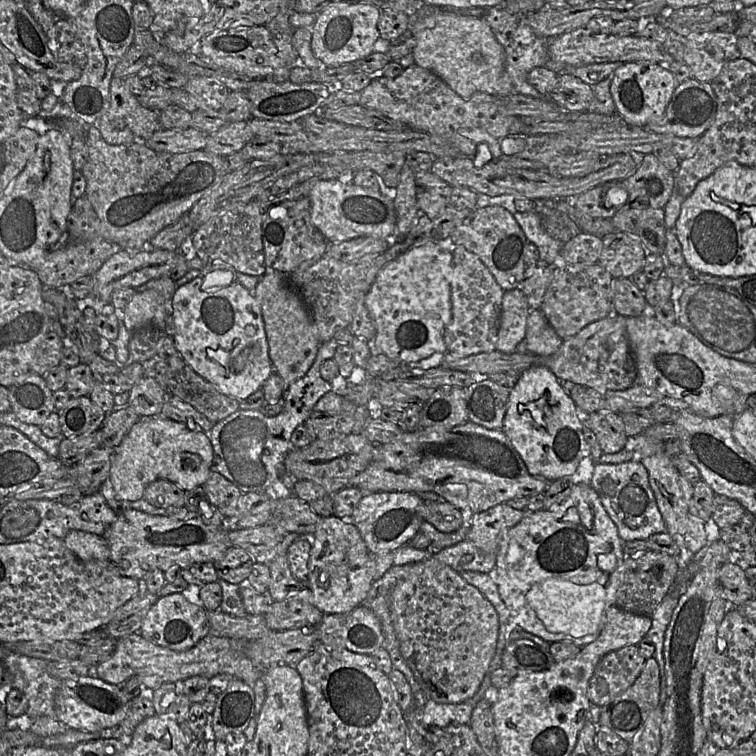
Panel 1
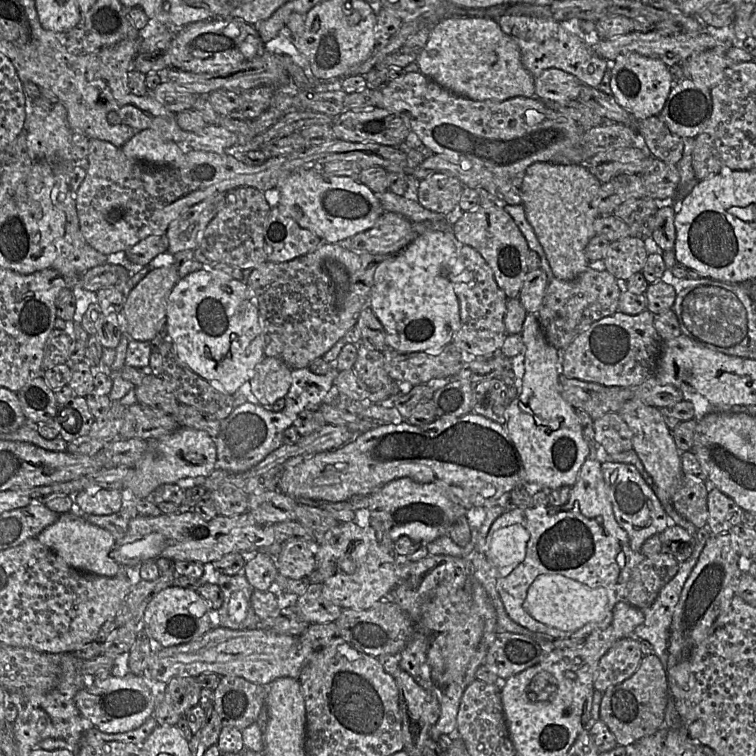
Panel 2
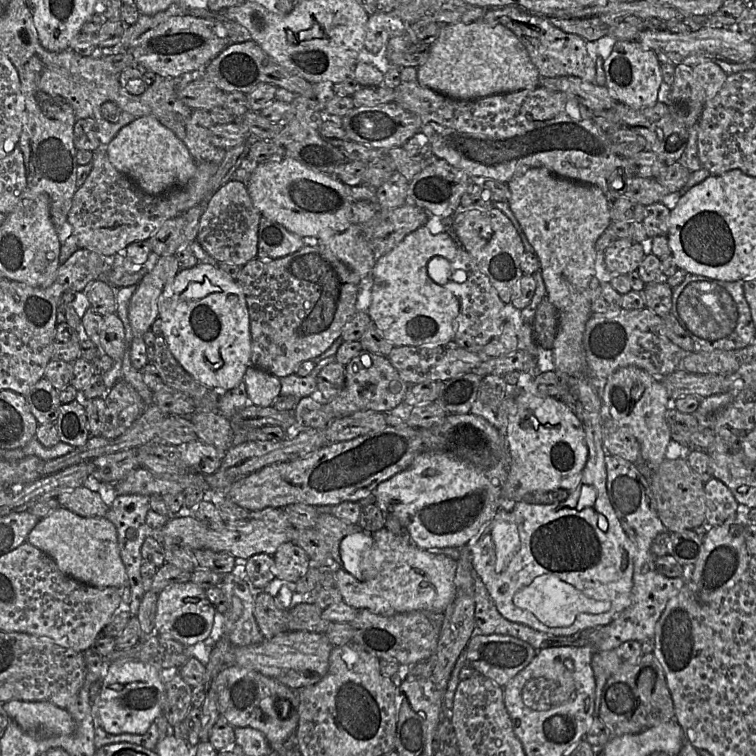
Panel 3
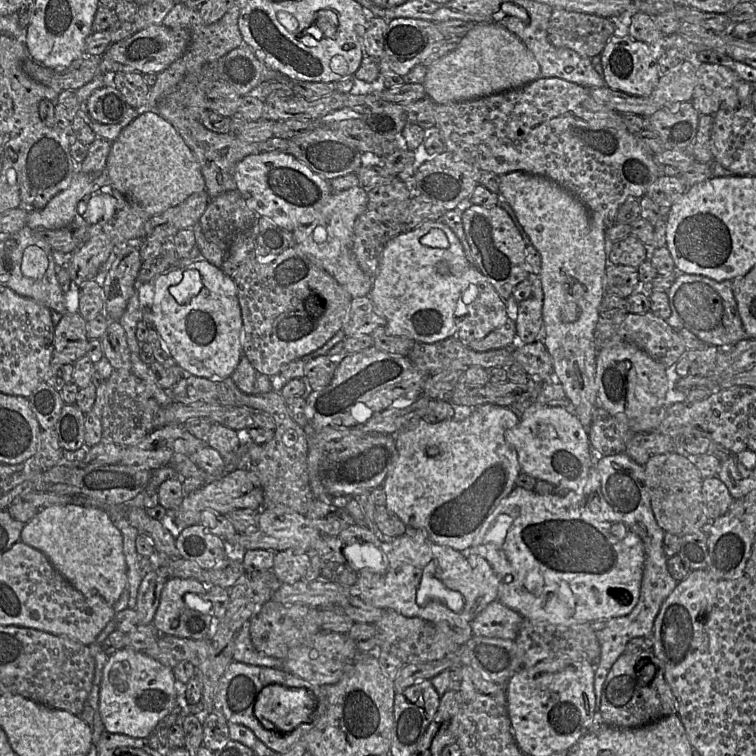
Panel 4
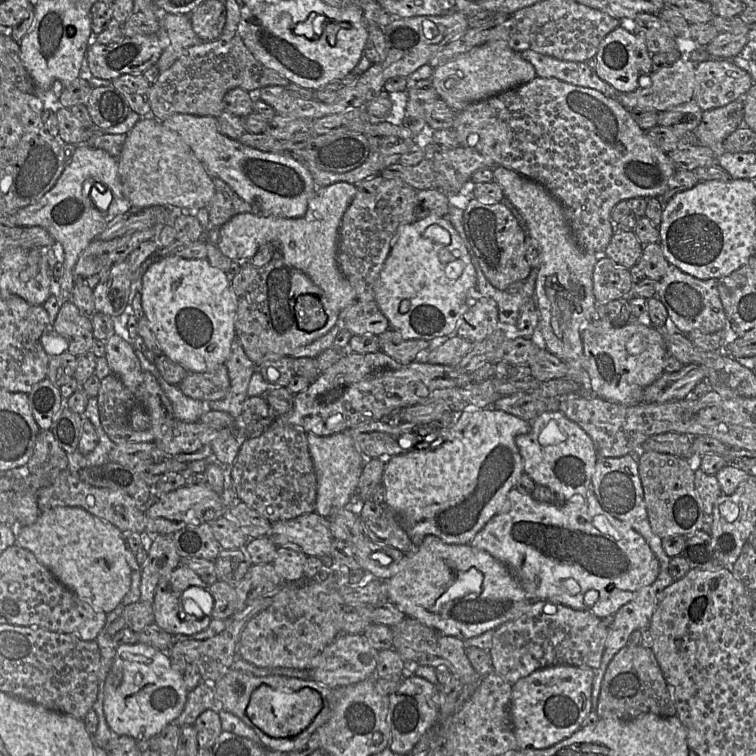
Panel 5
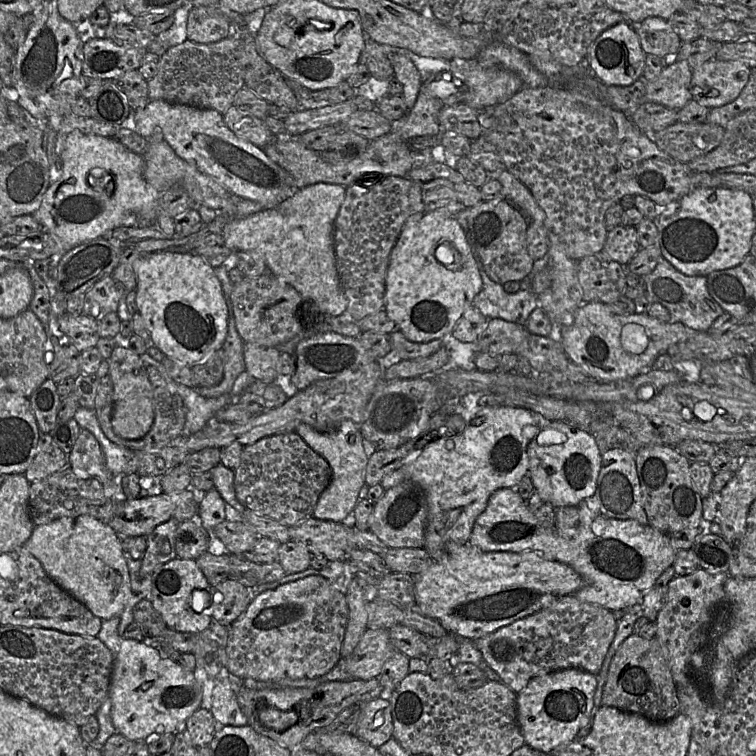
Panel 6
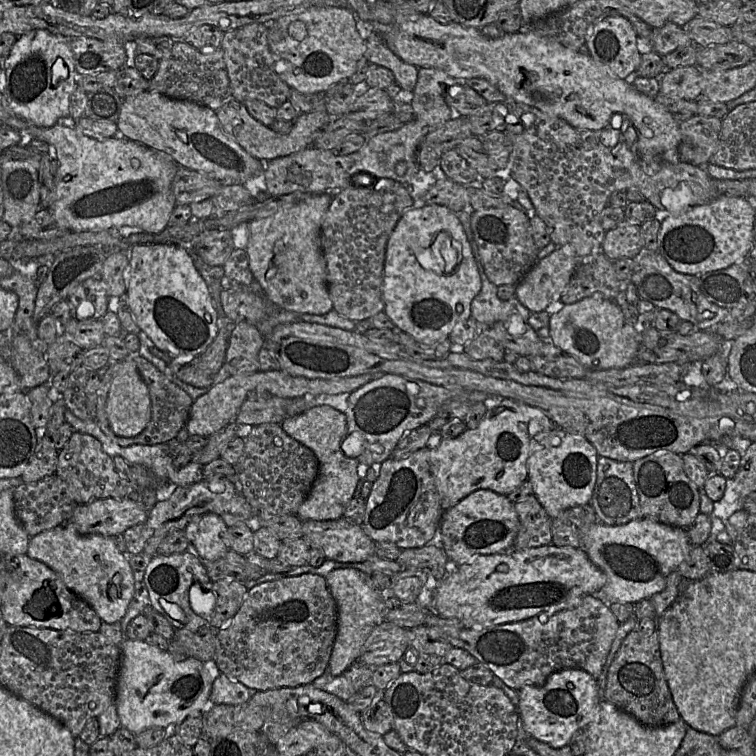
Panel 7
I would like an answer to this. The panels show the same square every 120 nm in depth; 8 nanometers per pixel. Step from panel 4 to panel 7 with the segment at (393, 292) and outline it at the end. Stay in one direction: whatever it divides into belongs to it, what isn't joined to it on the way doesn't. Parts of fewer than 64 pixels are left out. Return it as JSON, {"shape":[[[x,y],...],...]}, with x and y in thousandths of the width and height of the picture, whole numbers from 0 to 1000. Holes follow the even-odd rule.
{"shape":[[[550,263],[548,274],[537,278],[519,306],[511,324],[507,357],[505,393],[508,413],[533,439],[552,452],[570,455],[594,446],[601,433],[623,419],[623,399],[636,384],[636,368],[632,360],[623,325],[603,282],[590,272],[561,270]],[[583,317],[602,321],[604,343],[595,337],[585,341]]]}

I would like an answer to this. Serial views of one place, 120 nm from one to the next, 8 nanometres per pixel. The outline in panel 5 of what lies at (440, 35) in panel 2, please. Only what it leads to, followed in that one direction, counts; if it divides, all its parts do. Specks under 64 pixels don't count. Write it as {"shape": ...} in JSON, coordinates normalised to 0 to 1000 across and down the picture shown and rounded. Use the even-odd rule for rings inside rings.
{"shape":[[[665,54],[647,56],[630,62],[620,69],[610,71],[574,90],[570,102],[581,130],[603,148],[615,144],[622,138],[698,110],[706,103],[709,103],[709,97],[705,86],[693,79],[687,70],[675,65]]]}

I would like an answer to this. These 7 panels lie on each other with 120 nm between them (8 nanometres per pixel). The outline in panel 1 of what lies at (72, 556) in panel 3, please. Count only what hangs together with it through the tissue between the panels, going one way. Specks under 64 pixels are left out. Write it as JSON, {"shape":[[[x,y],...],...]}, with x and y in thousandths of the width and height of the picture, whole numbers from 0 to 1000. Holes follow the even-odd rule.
{"shape":[[[104,701],[93,702],[83,713],[87,724],[111,742],[143,742],[146,729],[135,709]]]}

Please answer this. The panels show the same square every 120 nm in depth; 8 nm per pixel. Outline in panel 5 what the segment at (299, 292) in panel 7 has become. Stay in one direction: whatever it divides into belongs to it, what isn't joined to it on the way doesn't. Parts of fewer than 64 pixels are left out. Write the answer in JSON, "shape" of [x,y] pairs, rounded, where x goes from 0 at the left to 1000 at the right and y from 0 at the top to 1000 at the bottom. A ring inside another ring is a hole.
{"shape":[[[458,241],[419,247],[398,288],[313,283],[291,300],[288,327],[299,340],[320,349],[328,347],[348,323],[364,323],[365,332],[360,344],[374,343],[384,352],[402,360],[426,382],[438,405],[451,413],[471,398],[471,386],[452,362],[446,345],[452,287],[471,254],[471,245]]]}

